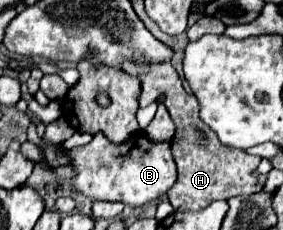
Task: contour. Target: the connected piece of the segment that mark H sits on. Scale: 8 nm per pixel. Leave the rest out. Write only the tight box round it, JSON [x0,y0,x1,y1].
[124,63,264,211]

